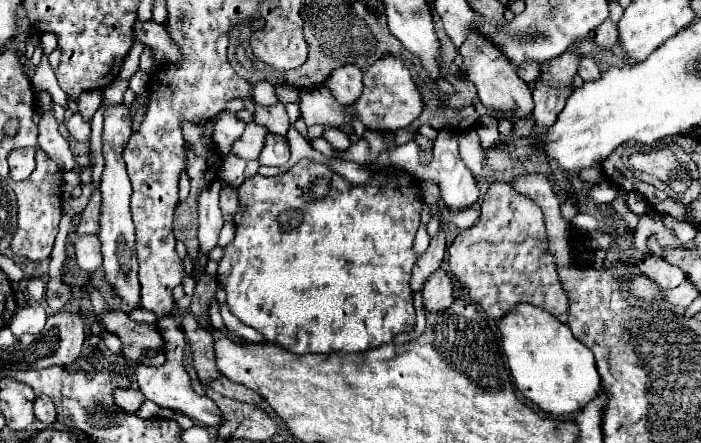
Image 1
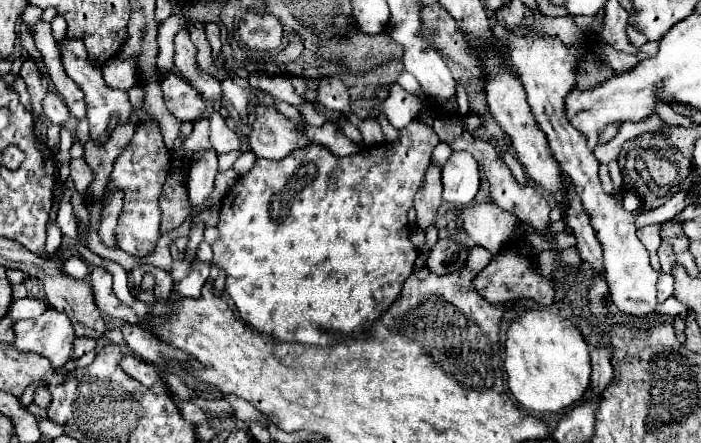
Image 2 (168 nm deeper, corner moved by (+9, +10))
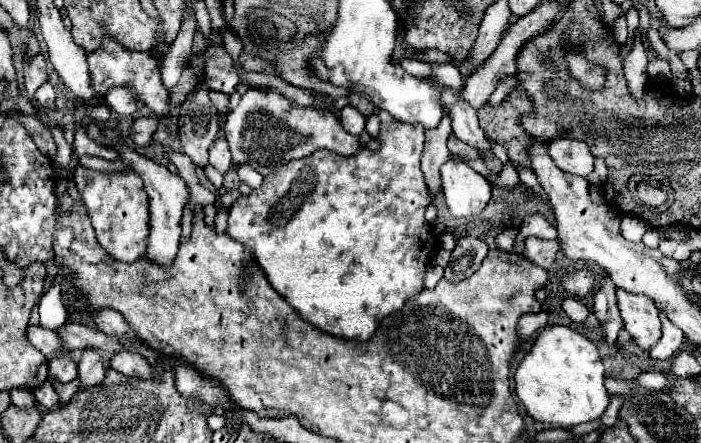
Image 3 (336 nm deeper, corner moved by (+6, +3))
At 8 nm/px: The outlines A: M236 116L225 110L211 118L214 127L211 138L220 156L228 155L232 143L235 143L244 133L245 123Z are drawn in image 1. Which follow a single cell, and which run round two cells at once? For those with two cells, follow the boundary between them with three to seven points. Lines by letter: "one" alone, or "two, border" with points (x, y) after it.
A: one

